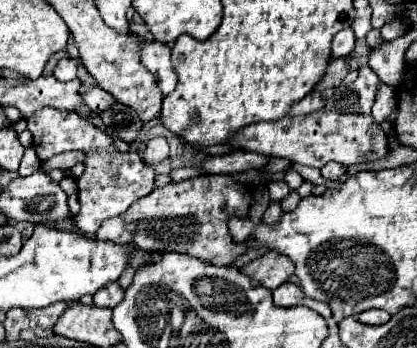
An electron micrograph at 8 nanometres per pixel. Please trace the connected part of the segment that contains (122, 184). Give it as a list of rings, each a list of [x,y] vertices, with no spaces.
[[[38,109],[28,119],[28,129],[32,133],[32,145],[40,161],[46,161],[64,151],[82,151],[86,155],[84,173],[78,177],[78,201],[80,211],[74,215],[74,225],[88,237],[94,237],[100,223],[108,217],[122,215],[134,201],[150,195],[154,191],[156,171],[146,165],[138,153],[122,153],[114,145],[114,139],[96,129],[90,121],[82,119],[76,111],[60,109]]]

